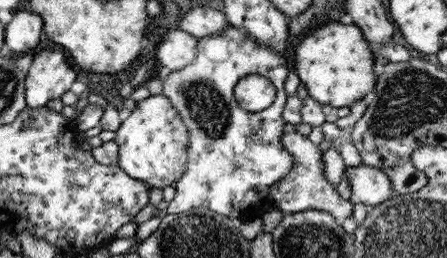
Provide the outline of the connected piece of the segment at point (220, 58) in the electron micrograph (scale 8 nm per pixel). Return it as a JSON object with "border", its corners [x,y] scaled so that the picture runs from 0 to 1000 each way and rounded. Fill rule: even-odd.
{"border":[[[503,93],[490,132],[441,147],[432,240],[398,275],[367,275],[360,298],[360,364],[396,422],[418,500],[421,535],[416,663],[385,721],[391,744],[383,783],[376,783],[374,829],[387,833],[452,802],[535,864],[562,845],[584,845],[613,810],[611,783],[600,764],[602,736],[655,647],[655,612],[629,550],[633,481],[640,477],[629,434],[644,376],[633,353],[633,318],[647,283],[638,260],[638,225],[629,225],[606,186],[570,163],[546,112],[526,109],[517,93]],[[566,283],[591,295],[613,333],[611,395],[577,438],[544,426],[521,376],[530,310]]]}

